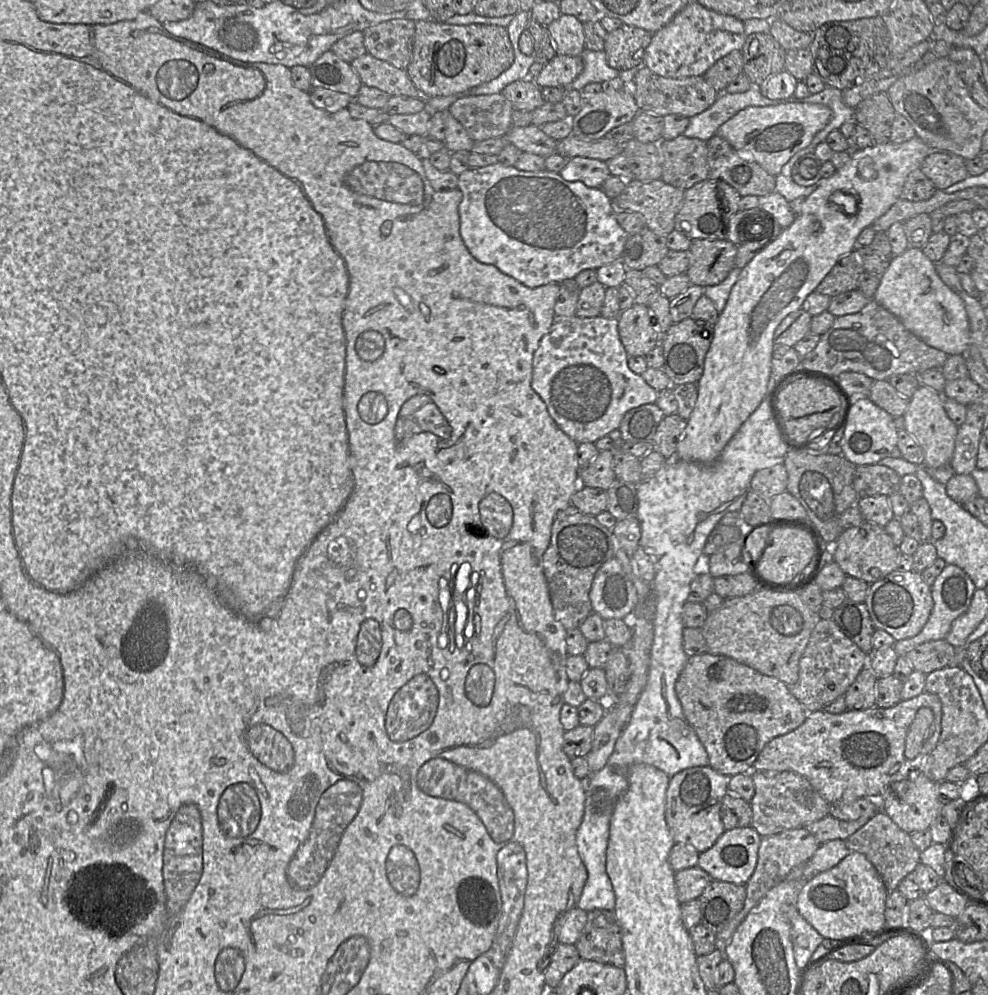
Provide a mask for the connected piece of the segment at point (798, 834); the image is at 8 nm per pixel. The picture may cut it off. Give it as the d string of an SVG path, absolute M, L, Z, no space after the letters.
M804 827L761 838L755 870L745 884L747 895L744 906L729 924L721 932L716 934L716 949L719 950L724 957L725 950L729 945L734 932L749 912L760 903L770 889L785 880L786 876L793 868L805 864L805 862L807 862L816 852L819 845L820 843L816 838Z

